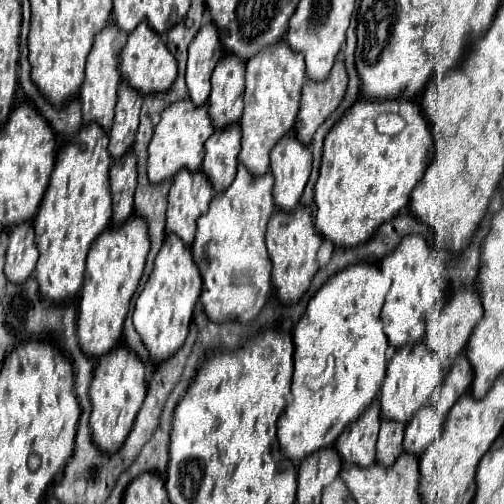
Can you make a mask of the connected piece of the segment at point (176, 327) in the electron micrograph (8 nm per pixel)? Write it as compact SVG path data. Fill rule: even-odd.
M173 233L167 235L159 255L155 257L155 267L147 279L141 295L135 301L133 325L147 345L151 359L165 361L169 359L185 341L193 309L201 295L201 275L199 267L191 255L191 249Z

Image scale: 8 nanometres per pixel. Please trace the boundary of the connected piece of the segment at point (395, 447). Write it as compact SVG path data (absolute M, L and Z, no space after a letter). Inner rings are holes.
M383 419L381 431L379 431L379 441L377 441L377 461L385 467L393 465L397 457L403 453L403 433L405 433L405 423L387 423Z

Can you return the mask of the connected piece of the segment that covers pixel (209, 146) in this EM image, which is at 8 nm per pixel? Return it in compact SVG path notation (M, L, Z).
M239 123L217 129L205 143L205 159L201 169L211 179L215 193L225 191L237 173L237 155L241 151Z

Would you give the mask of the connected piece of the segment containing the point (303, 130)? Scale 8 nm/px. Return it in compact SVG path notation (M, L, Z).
M339 59L325 81L307 81L301 91L301 107L295 133L301 143L309 145L317 127L337 109L347 89L347 69Z

